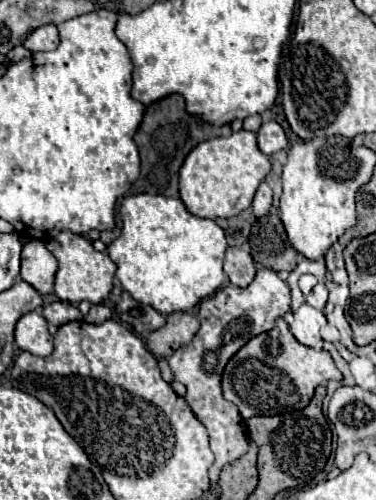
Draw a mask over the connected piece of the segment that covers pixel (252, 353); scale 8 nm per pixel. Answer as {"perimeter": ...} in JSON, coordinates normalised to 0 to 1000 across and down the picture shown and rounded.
{"perimeter":[[[737,638],[737,654],[673,674],[593,742],[593,790],[625,806],[641,834],[678,830],[753,830],[811,818],[832,798],[838,774],[870,762],[907,762],[912,750],[891,734],[886,714],[854,698],[801,690],[769,662],[753,638]]]}

